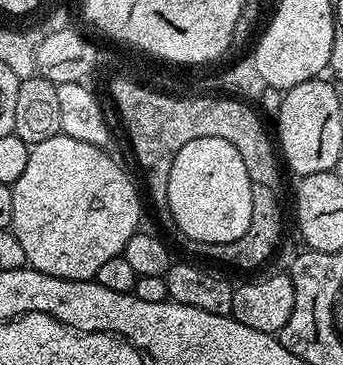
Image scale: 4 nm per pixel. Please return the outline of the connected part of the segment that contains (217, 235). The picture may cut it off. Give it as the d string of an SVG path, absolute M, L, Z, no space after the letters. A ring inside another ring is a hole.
M200 138L183 144L163 184L167 188L171 222L191 241L221 246L239 240L247 232L255 183L249 179L247 164L243 164L243 156L239 156L235 144L218 138Z

